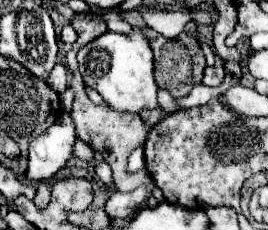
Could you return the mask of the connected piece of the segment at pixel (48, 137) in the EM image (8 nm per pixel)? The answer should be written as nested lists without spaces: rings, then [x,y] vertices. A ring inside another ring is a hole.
[[[62,114],[56,124],[52,124],[44,134],[34,138],[28,148],[30,164],[26,176],[32,182],[52,178],[72,156],[72,144],[76,140],[76,130],[70,114]]]

